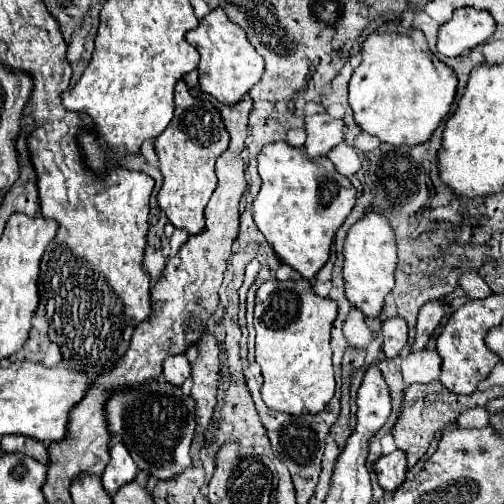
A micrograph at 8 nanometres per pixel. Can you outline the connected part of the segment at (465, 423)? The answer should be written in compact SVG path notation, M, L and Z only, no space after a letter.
M474 407L474 409L468 409L468 411L460 413L456 423L458 423L458 427L464 427L464 429L486 427L488 425L488 413L486 413L484 407Z

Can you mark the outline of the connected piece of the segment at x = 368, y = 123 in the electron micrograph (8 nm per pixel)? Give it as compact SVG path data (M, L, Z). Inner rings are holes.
M386 23L362 45L362 63L350 79L350 107L360 129L390 145L426 143L438 123L450 113L458 79L454 71L434 57L418 29Z

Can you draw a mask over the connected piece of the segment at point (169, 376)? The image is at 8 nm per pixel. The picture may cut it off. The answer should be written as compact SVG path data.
M174 355L164 361L164 377L172 385L182 385L190 377L190 363L186 355Z

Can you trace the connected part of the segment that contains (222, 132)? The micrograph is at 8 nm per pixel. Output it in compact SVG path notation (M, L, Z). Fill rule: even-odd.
M178 81L174 91L174 119L154 145L160 159L160 171L164 175L164 185L158 193L158 205L164 209L168 221L176 229L196 235L206 227L204 207L216 189L214 163L228 149L228 131L224 129L222 117L210 101L192 97L188 85Z

